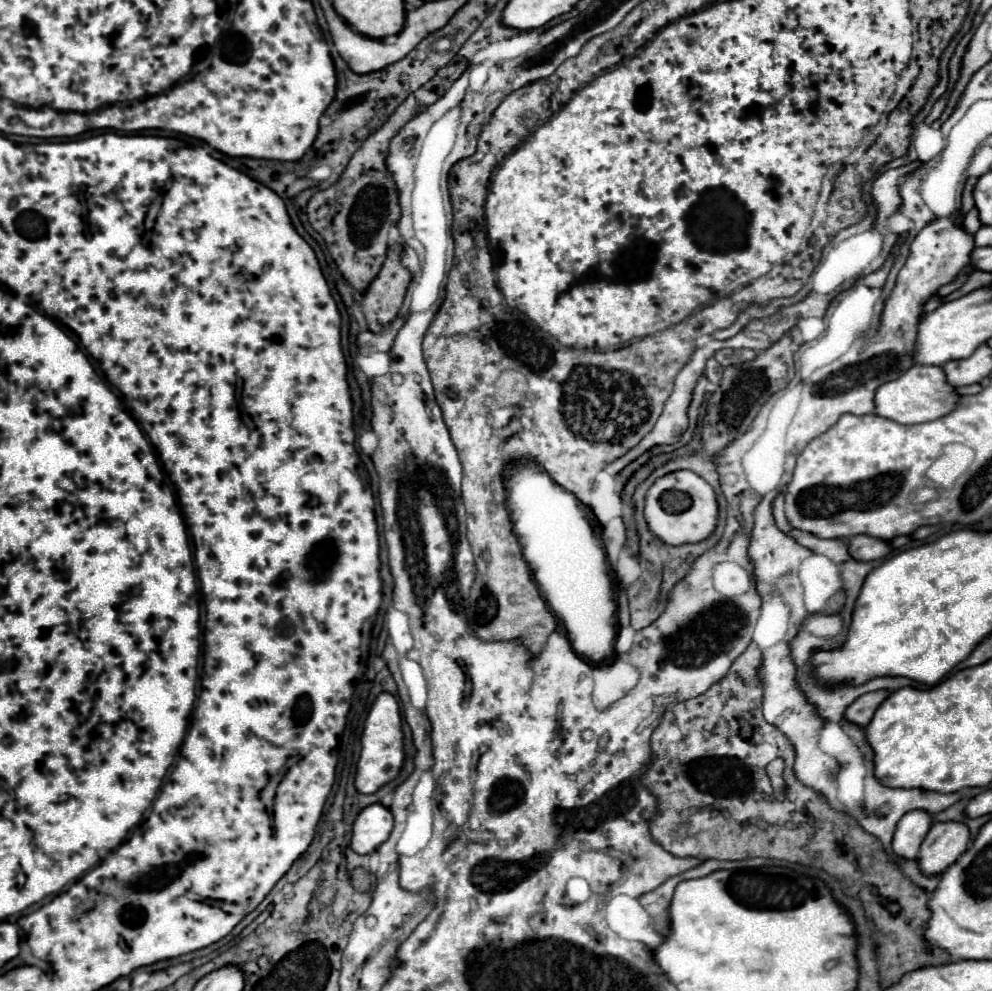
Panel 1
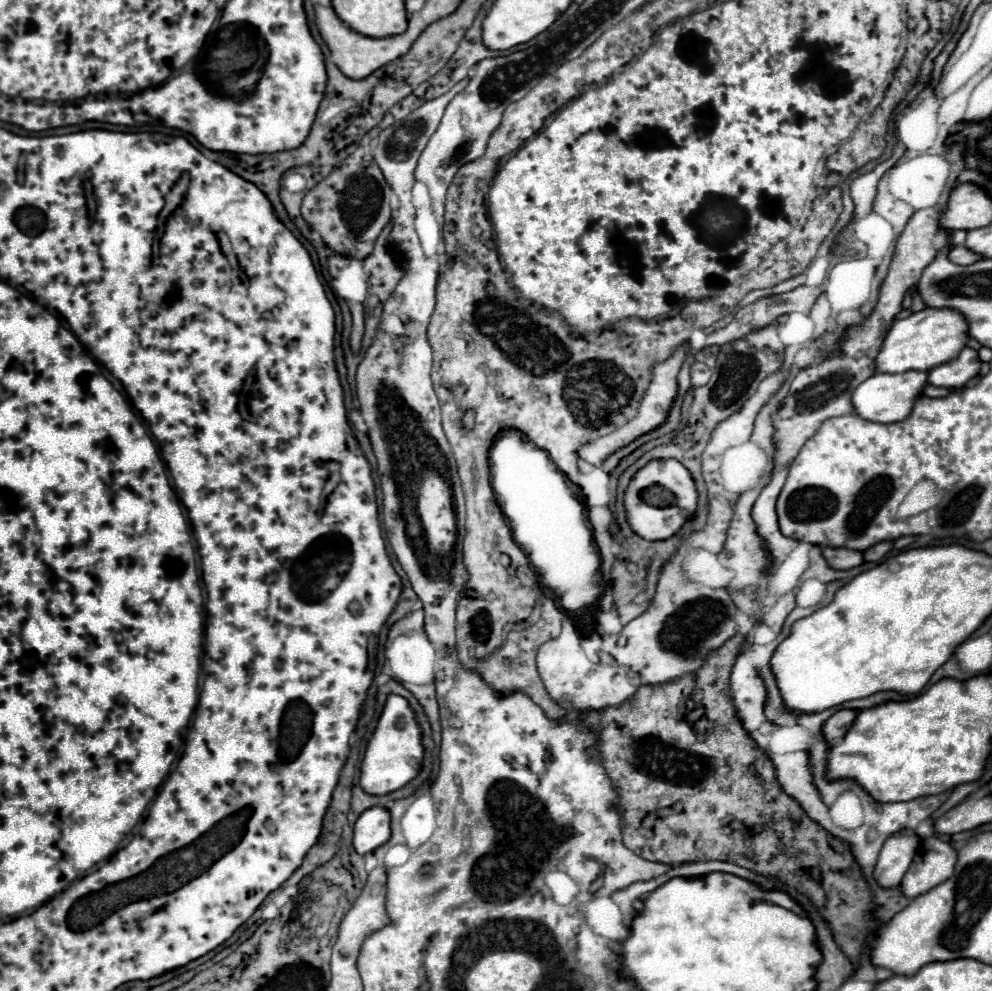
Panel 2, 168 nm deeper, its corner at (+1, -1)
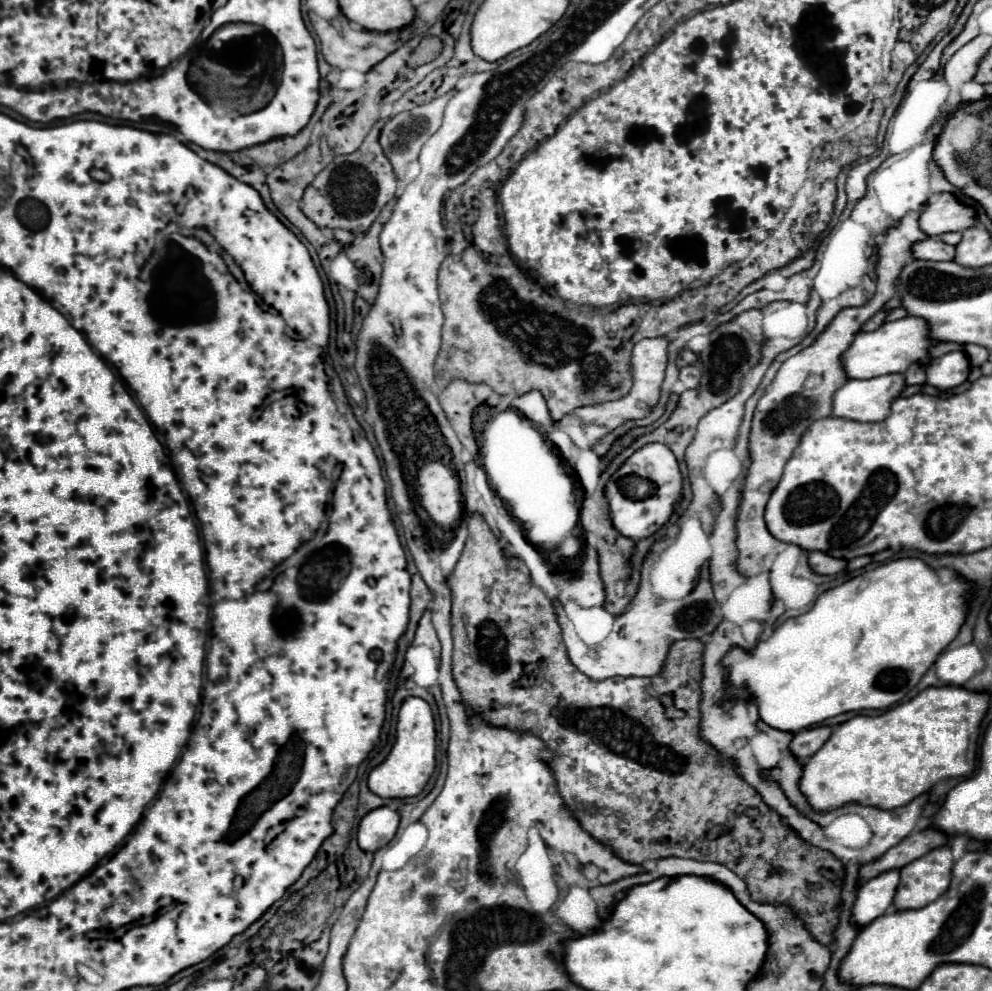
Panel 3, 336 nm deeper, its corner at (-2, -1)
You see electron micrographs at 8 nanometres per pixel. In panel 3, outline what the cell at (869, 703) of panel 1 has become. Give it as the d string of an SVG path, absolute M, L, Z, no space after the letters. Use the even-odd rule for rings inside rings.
M816 726L816 728L806 728L802 732L798 732L790 744L790 750L800 758L806 760L810 758L814 752L818 752L822 748L822 744L830 738L832 734L832 726Z

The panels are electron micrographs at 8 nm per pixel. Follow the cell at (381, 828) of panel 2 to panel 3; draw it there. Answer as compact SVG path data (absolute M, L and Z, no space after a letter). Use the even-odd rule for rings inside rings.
M382 806L368 812L358 826L358 846L364 852L376 852L378 848L386 846L394 838L398 830L398 822L400 816L392 808Z

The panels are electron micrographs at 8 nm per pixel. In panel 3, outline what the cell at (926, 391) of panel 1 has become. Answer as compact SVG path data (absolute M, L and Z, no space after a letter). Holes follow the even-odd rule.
M886 374L870 380L848 380L836 394L834 394L834 412L836 418L856 420L856 422L878 422L890 416L890 404L902 396L906 384L902 384L902 374Z

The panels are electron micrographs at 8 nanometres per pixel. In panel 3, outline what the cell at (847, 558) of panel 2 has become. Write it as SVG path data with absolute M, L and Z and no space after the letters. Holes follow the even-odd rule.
M808 552L808 562L816 574L838 574L848 566L844 560L834 560L834 556L826 556L826 552Z

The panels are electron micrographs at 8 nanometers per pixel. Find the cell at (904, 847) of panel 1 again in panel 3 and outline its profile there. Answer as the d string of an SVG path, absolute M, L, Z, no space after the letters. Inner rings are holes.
M898 870L882 872L878 876L866 880L858 888L858 898L856 898L856 904L852 908L852 920L860 928L864 928L874 918L882 916L892 906L898 882L900 882L900 872Z

